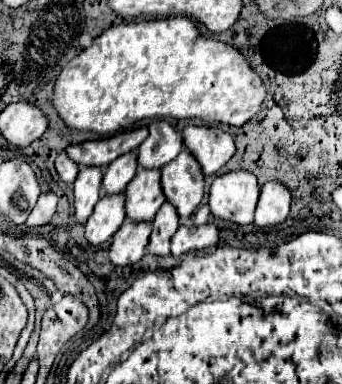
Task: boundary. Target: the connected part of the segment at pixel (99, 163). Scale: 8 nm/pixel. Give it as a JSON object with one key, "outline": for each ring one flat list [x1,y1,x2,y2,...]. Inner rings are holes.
{"outline":[[147,127,125,131,107,139,85,141,79,145,69,145,65,151,79,167,107,167,111,161,123,153,135,151,147,137]]}

